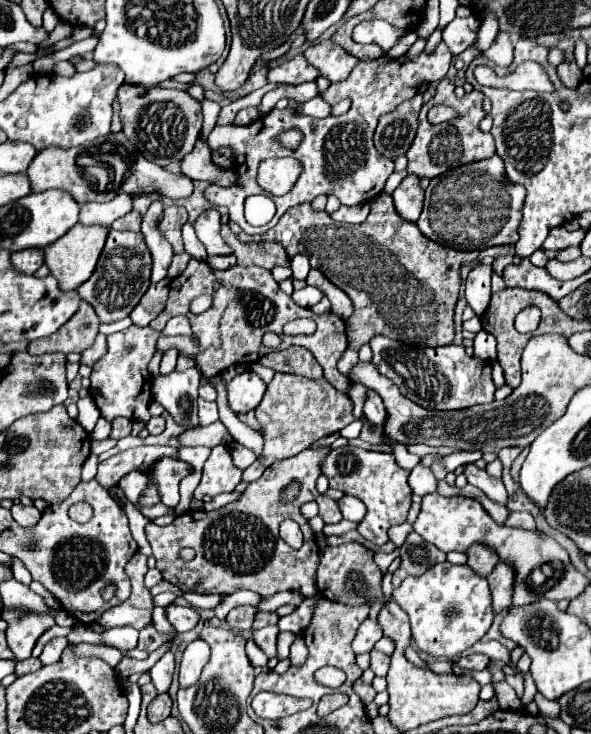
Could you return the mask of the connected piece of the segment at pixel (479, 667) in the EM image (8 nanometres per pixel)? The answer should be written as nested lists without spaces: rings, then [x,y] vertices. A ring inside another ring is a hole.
[[[461,655],[457,665],[467,669],[467,671],[483,671],[489,665],[489,657],[487,655]]]

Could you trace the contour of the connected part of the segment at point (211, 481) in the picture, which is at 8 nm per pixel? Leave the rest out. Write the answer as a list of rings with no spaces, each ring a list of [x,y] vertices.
[[[225,445],[213,447],[209,459],[205,461],[201,483],[195,489],[195,499],[215,497],[219,493],[231,493],[239,485],[241,475],[243,471],[239,471],[233,465],[229,449]]]

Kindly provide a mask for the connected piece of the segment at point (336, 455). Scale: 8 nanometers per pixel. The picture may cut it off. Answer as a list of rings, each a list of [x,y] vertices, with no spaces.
[[[359,447],[333,449],[323,459],[321,471],[329,479],[329,487],[341,489],[367,505],[367,515],[359,523],[359,533],[375,545],[385,545],[389,541],[389,527],[407,521],[407,511],[411,507],[411,487],[407,483],[409,471],[401,469],[391,453],[365,451]]]

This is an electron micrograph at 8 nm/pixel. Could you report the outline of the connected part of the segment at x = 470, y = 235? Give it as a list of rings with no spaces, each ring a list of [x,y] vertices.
[[[499,155],[461,165],[445,175],[433,177],[425,191],[423,213],[417,227],[425,237],[463,251],[481,251],[495,245],[511,245],[519,239],[521,207],[525,187],[509,183]]]

